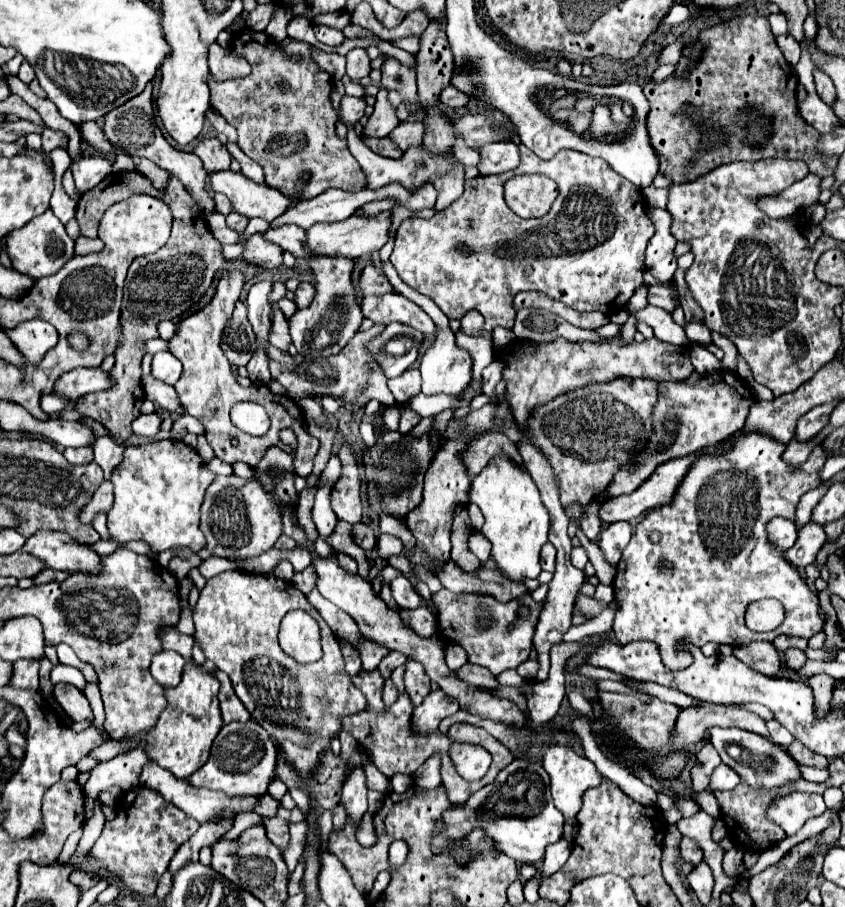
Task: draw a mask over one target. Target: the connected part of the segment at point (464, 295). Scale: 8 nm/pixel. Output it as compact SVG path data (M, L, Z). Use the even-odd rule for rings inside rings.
M520 144L518 150L518 168L502 174L476 176L472 180L466 180L464 194L442 212L436 212L432 218L406 218L396 232L396 244L390 256L390 262L394 264L398 276L410 288L416 288L424 296L430 296L448 318L462 318L472 308L476 308L484 316L482 332L456 334L456 344L466 348L474 358L474 378L480 378L482 368L490 364L492 330L496 326L512 330L516 318L512 300L518 292L538 290L574 310L602 312L606 316L612 316L626 306L636 288L644 286L644 250L654 234L654 226L646 216L646 202L642 192L632 182L616 174L600 158L590 158L574 150L560 150L552 160L540 160L532 150L524 148L524 144ZM514 174L544 174L556 180L560 194L546 216L524 220L512 214L512 210L504 202L502 184ZM628 200L636 206L628 208ZM588 286L590 298L580 298L578 294L584 294L584 288L588 290Z

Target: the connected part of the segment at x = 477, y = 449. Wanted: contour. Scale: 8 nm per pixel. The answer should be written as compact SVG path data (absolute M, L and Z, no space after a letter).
M486 432L486 434L474 438L468 452L464 454L464 462L466 462L470 476L478 476L482 472L482 468L486 468L490 464L492 456L500 456L500 452L504 452L510 460L514 460L516 464L520 464L520 468L524 468L524 460L514 442L510 442L500 432Z

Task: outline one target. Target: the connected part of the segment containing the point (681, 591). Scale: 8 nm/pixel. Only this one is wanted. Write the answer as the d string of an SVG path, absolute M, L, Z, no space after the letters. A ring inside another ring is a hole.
M744 432L732 440L732 446L720 450L716 454L700 454L690 472L686 472L684 480L678 484L672 502L660 508L650 510L644 520L636 526L634 536L628 546L622 550L622 558L616 564L614 576L614 598L618 604L618 612L614 618L614 638L620 644L630 644L636 640L650 640L660 648L660 658L664 666L672 670L684 670L692 664L692 654L678 654L674 644L678 640L688 640L696 648L702 648L708 642L742 646L754 640L772 642L780 634L812 638L822 632L824 620L820 616L818 596L810 592L808 584L800 578L798 570L782 558L782 552L774 550L766 538L766 524L774 518L796 520L796 506L802 494L820 486L820 470L826 462L826 452L818 444L810 452L808 460L800 466L786 464L782 460L786 446L768 434L762 432ZM730 460L748 460L746 468L734 466ZM658 530L662 534L658 544L650 542L650 532ZM762 598L776 598L784 606L784 622L766 634L756 634L746 628L744 612L750 602Z

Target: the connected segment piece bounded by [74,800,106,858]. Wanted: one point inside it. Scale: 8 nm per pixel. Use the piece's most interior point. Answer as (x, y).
(92, 830)

